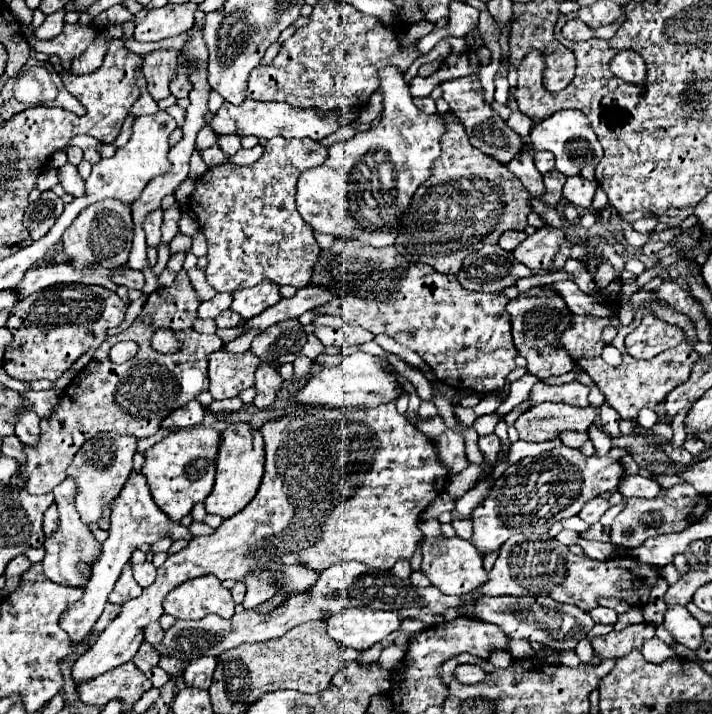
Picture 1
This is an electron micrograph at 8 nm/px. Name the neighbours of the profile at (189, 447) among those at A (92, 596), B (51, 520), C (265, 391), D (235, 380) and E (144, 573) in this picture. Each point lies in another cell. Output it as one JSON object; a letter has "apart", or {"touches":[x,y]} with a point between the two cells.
{"A":{"touches":[156,502]},"B":"apart","C":"apart","D":"apart","E":"apart"}

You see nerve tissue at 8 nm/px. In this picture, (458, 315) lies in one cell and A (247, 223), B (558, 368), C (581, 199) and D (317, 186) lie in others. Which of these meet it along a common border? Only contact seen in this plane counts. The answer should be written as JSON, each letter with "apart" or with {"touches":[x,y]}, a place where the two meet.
{"A":{"touches":[314,266]},"B":{"touches":[511,328]},"C":"apart","D":{"touches":[364,243]}}

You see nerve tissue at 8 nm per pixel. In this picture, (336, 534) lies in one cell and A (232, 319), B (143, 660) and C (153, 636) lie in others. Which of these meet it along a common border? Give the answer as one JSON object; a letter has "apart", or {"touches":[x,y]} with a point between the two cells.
{"A":"apart","B":{"touches":[137,650]},"C":{"touches":[147,625]}}

